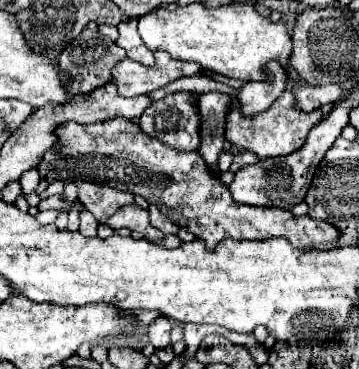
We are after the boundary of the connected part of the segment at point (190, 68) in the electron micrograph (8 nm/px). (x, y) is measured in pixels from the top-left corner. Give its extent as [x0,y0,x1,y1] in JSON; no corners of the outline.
[112,51,202,97]

